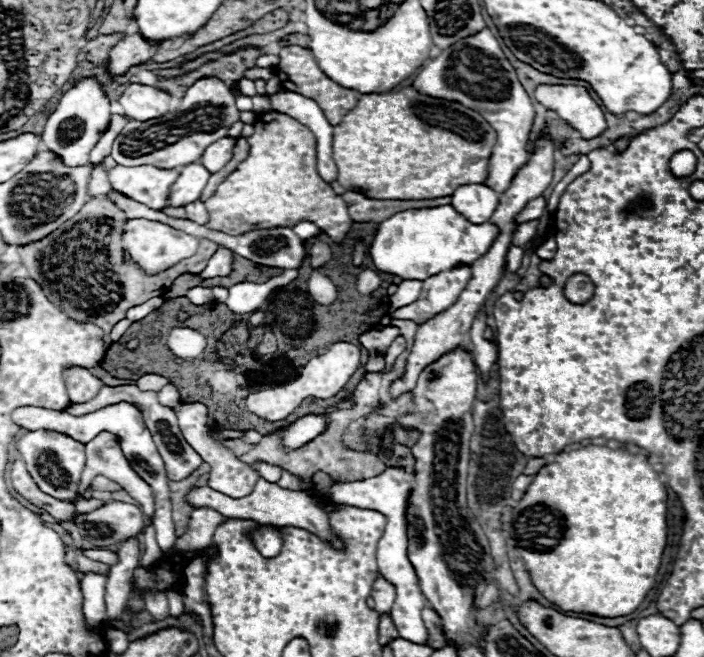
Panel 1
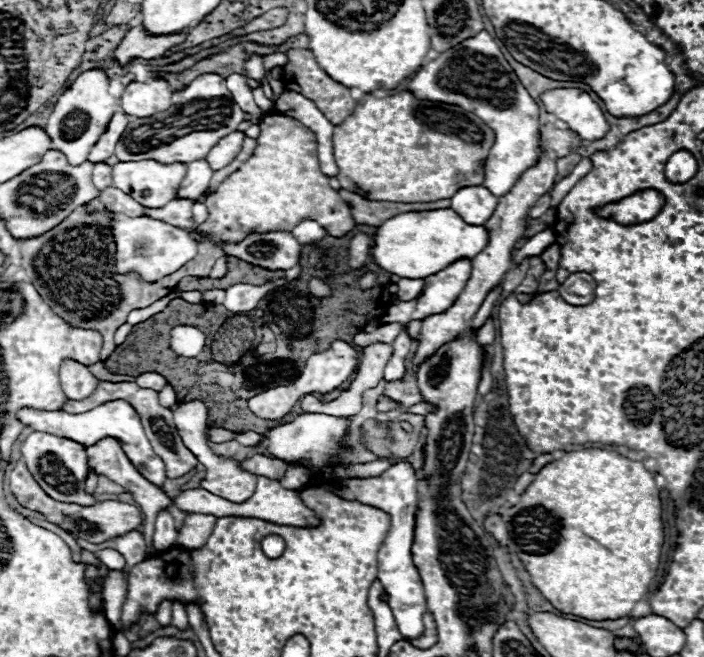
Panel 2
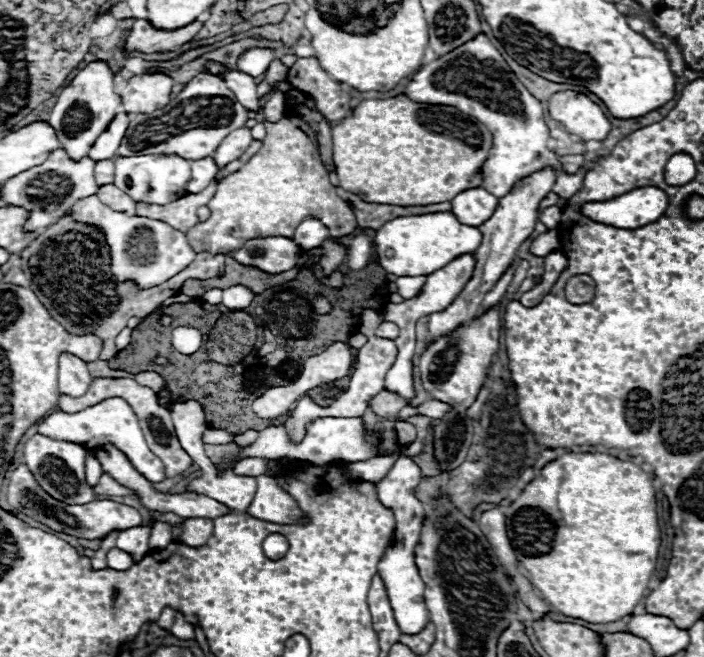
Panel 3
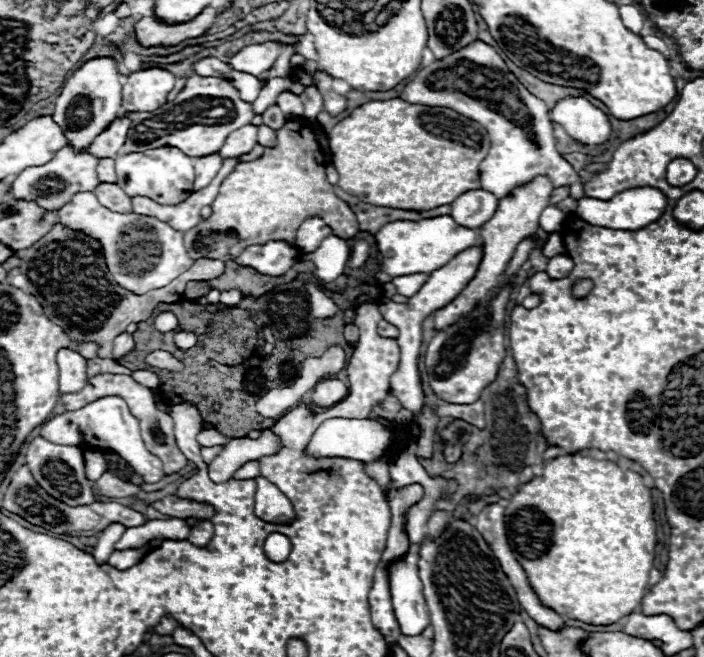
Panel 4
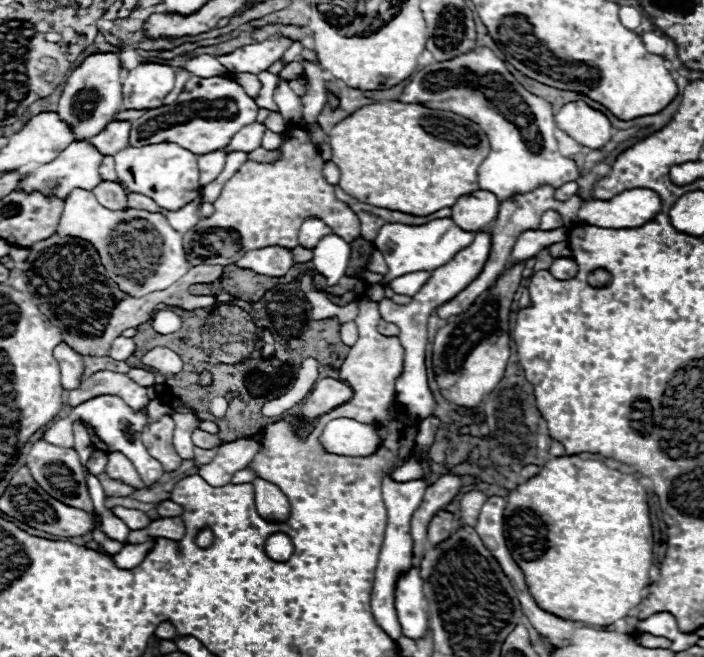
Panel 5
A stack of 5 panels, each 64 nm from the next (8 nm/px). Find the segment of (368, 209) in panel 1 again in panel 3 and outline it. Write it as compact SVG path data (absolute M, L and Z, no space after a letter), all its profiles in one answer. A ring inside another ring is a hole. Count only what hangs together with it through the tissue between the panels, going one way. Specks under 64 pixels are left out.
M336 188L336 194L350 204L360 228L378 230L388 220L394 220L394 218L400 218L400 216L432 214L432 212L436 212L436 208L440 212L440 204L434 204L434 206L406 206L404 208L404 206L390 206L390 204L368 204L368 202L362 202L356 194L350 194L342 188Z

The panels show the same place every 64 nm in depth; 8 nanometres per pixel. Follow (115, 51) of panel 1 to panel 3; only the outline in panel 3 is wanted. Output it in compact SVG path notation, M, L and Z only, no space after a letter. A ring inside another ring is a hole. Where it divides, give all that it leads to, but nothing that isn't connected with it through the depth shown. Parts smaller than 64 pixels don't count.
M146 18L138 20L126 40L126 50L130 52L170 52L184 42L190 42L194 34L202 28L202 20L194 20L190 26L182 26L178 30L158 30Z

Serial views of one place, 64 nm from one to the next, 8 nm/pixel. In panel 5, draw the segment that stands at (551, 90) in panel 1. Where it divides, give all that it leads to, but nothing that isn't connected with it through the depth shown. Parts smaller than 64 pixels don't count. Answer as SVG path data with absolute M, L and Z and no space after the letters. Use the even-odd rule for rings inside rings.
M570 102L562 106L554 118L558 128L574 138L580 146L598 150L612 138L610 120L584 102Z

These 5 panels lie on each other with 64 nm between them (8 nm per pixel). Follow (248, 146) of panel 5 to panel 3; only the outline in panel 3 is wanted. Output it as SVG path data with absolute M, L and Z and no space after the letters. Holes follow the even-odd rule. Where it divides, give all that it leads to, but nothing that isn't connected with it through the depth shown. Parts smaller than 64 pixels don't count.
M240 128L240 130L230 132L230 134L222 140L222 144L216 148L216 152L212 154L214 162L222 168L222 166L226 166L228 162L240 158L240 156L248 150L248 146L250 146L252 140L254 140L254 138L252 138L252 130L250 130L250 128Z

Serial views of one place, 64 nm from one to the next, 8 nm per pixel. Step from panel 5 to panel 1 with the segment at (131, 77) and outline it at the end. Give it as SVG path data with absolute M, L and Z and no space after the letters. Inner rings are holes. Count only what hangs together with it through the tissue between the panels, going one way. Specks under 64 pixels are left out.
M130 84L120 96L120 104L124 108L126 118L150 120L164 116L170 110L170 94L156 86Z

